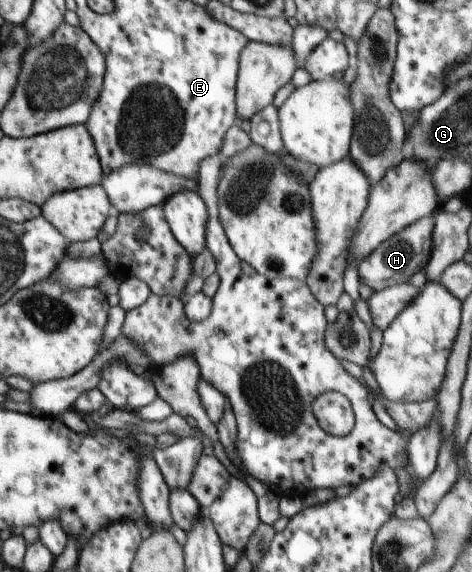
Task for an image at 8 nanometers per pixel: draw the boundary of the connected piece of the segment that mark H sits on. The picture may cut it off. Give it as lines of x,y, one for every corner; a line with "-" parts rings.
435,214
421,218
382,242
367,258
359,261
358,275
361,284
375,291
393,288
405,284
416,272
424,270
432,254
432,234
435,226

